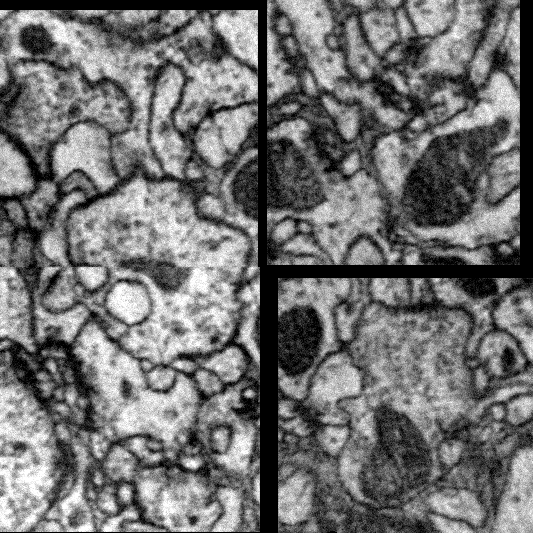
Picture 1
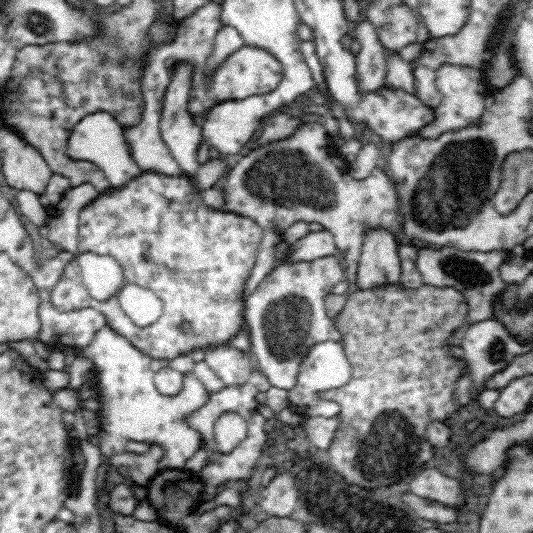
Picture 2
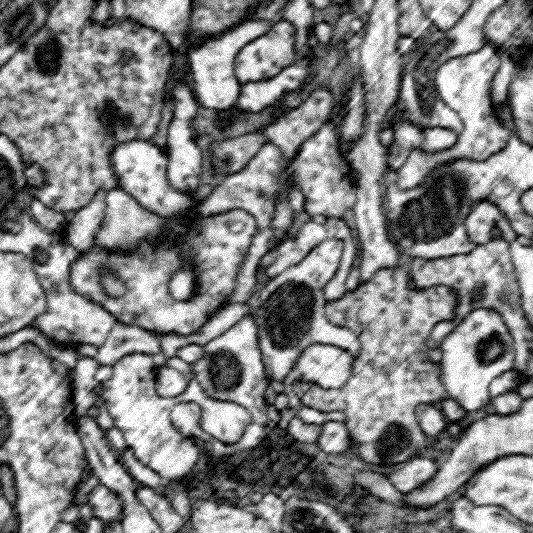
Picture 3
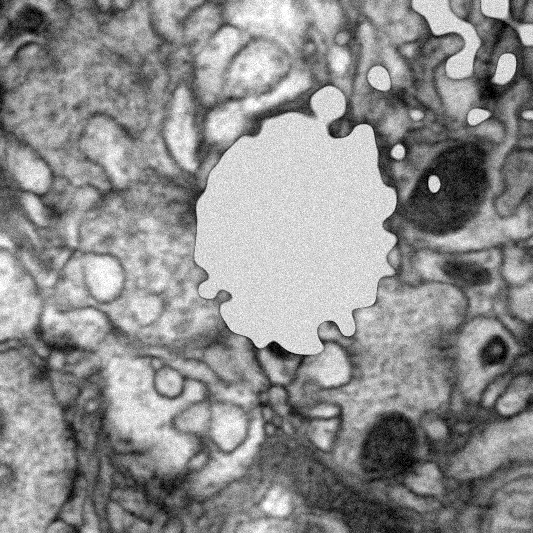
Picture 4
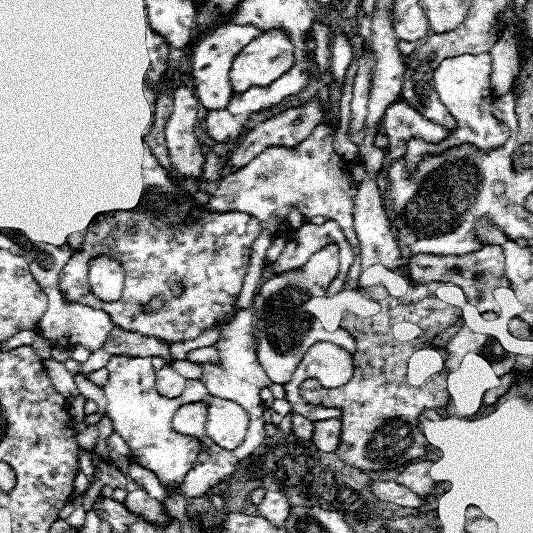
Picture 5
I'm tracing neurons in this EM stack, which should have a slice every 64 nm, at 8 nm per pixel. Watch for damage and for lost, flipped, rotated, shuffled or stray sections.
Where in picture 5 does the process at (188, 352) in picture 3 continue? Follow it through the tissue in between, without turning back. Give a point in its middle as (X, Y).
(208, 355)

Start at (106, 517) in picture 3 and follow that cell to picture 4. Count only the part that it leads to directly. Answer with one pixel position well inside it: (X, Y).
(124, 526)

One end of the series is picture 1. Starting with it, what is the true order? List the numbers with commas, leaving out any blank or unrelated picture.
1, 2, 4, 5, 3

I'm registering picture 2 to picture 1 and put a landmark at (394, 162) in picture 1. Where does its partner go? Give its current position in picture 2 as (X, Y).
(408, 164)

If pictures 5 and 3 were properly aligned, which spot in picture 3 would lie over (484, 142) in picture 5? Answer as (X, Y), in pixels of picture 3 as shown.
(484, 142)

